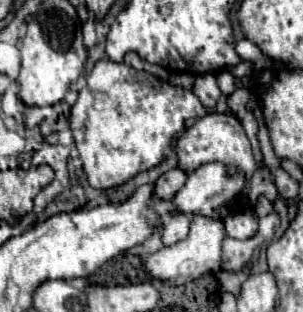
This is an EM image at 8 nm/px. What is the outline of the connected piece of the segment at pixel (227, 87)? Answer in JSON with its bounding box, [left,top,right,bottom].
[216,72,236,96]

